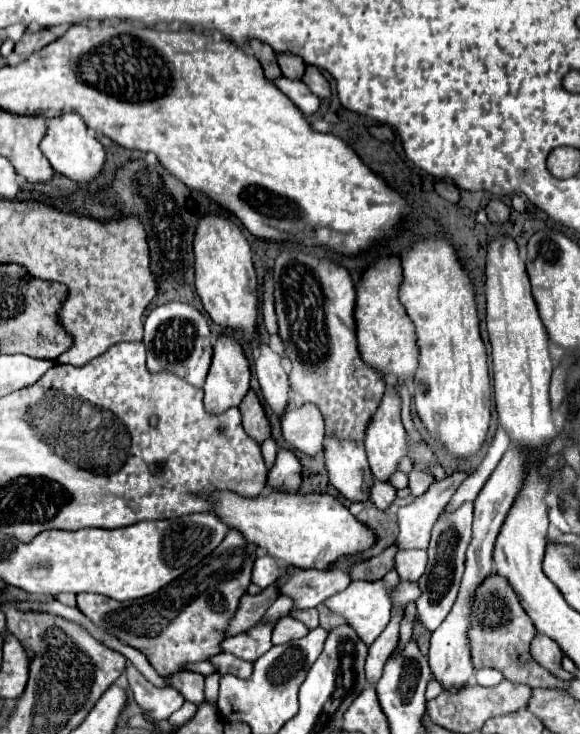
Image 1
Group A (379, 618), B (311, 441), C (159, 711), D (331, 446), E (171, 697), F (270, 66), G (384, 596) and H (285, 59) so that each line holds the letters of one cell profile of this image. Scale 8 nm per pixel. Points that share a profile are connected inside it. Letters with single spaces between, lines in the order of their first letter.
A G
B
C E
D
F
H

